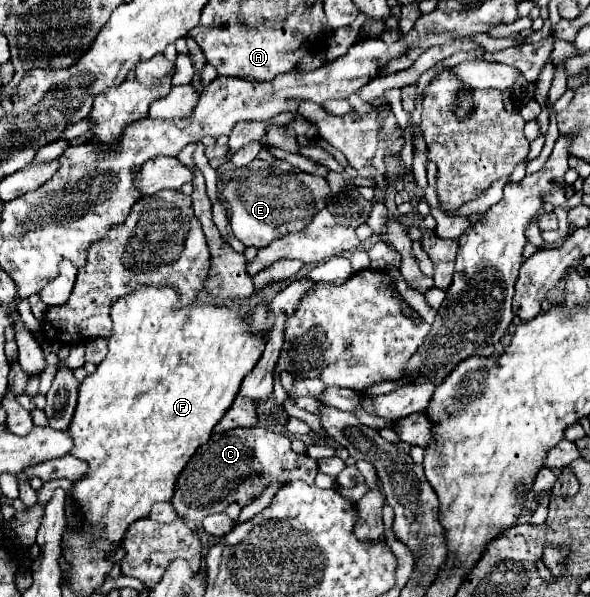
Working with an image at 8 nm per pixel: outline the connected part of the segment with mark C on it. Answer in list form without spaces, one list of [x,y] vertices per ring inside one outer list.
[[[231,429],[225,433],[213,433],[213,437],[197,449],[187,467],[177,479],[175,495],[171,499],[181,519],[201,521],[209,513],[221,513],[229,503],[247,505],[267,485],[289,483],[301,479],[313,483],[317,475],[317,463],[309,455],[297,455],[291,451],[289,437],[273,429]]]

